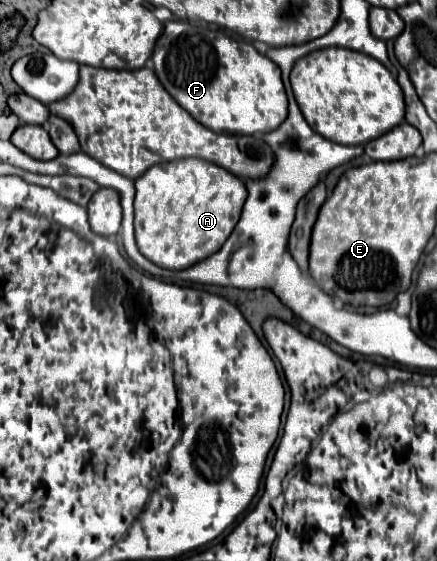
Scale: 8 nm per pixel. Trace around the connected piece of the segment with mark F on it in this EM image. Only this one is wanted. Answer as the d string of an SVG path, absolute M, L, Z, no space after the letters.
M167 21L163 25L163 33L157 39L153 51L153 71L165 91L201 125L215 133L229 135L255 135L269 133L279 127L287 117L287 95L281 81L279 67L265 55L261 55L251 43L235 41L223 35L221 31L201 29L199 25L191 25L187 21Z

